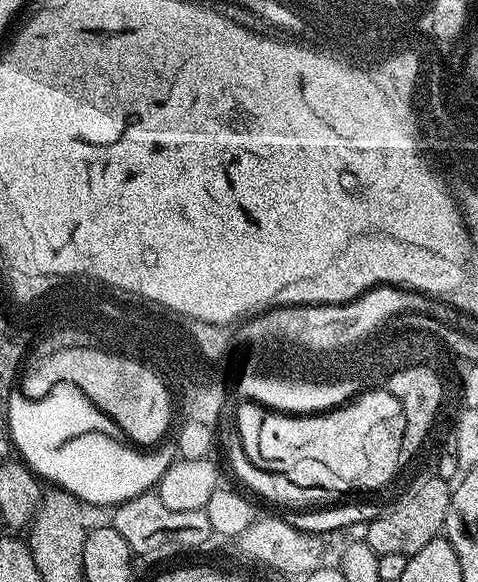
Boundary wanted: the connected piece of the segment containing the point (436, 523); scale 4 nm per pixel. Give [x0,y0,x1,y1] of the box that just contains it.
[363,479,452,557]

